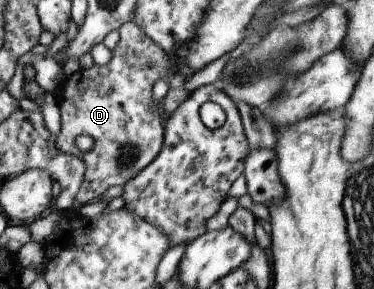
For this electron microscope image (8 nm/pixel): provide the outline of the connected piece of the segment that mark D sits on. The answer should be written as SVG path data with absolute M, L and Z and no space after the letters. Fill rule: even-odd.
M130 20L120 25L120 39L111 53L111 61L107 65L95 65L80 68L74 74L64 78L57 91L57 109L61 118L61 129L54 139L55 149L62 154L78 157L84 165L83 181L75 194L77 207L84 206L92 199L98 199L102 193L112 186L124 186L140 171L149 165L160 152L163 145L164 116L158 106L152 105L151 88L159 78L170 74L169 59L152 44L141 30ZM80 134L88 135L94 144L88 152L80 152L74 145L74 138Z

